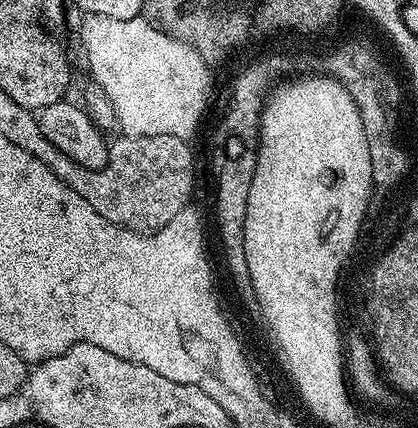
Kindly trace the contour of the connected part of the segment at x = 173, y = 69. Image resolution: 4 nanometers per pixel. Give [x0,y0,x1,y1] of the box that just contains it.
[80,16,208,140]

